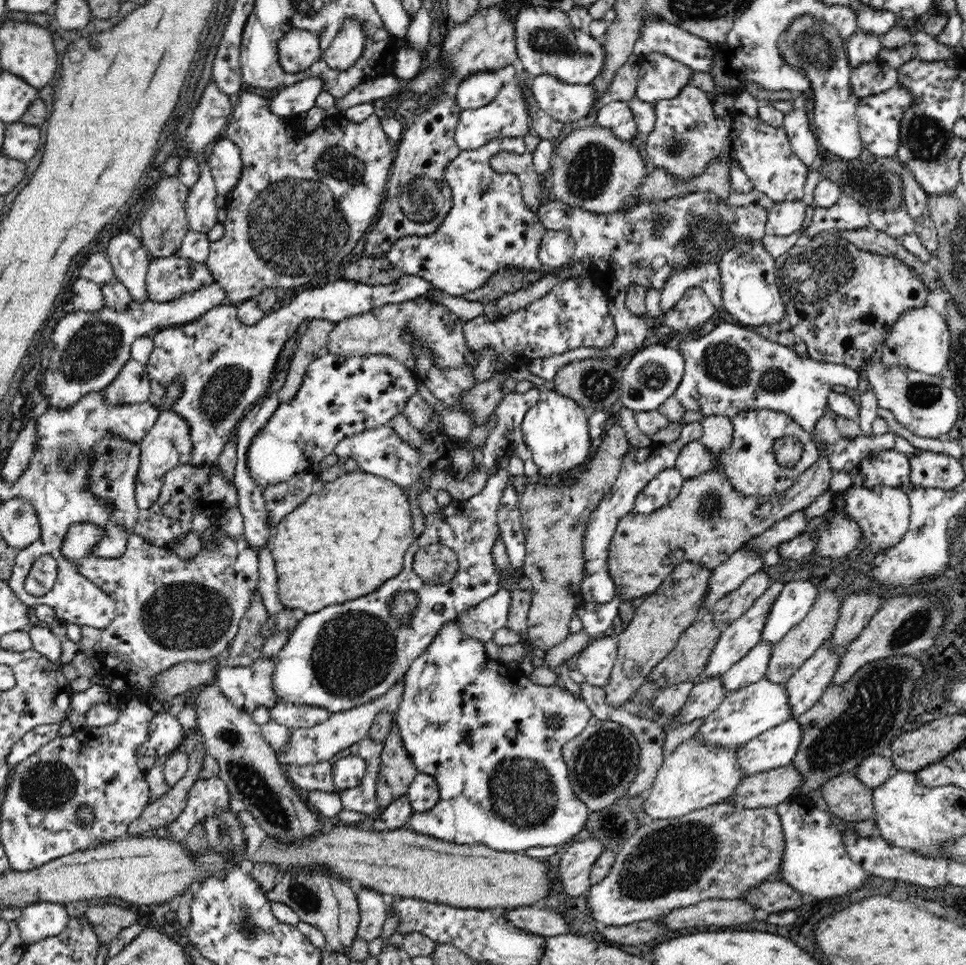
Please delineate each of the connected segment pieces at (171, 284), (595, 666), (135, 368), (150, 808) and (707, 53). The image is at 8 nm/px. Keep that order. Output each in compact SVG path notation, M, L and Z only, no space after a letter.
M174 254L151 259L145 290L150 301L166 303L210 282L214 282L214 277L205 262L200 264Z
M616 636L594 639L591 644L581 650L578 656L577 670L582 673L586 683L604 687L613 670L618 650Z
M132 358L105 388L105 399L112 405L145 405L149 396L150 379L146 375L146 367Z
M200 743L194 747L189 755L189 767L185 776L172 785L167 794L158 800L150 801L142 814L130 823L127 836L140 836L144 832L152 831L176 820L186 806L190 788L199 780L198 772L202 770L205 745Z
M656 17L643 22L633 52L645 56L662 53L688 65L693 71L702 72L710 71L716 55L714 46L709 41Z

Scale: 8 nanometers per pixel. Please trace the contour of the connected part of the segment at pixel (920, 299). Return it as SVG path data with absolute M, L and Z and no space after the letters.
M822 233L814 240L801 237L793 248L775 259L775 278L782 301L786 303L786 318L777 325L750 329L768 340L791 348L803 342L812 360L843 364L858 372L864 369L866 360L883 345L893 330L893 324L904 318L906 312L928 306L927 298L930 294L930 288L921 276L902 259L863 252L831 233Z

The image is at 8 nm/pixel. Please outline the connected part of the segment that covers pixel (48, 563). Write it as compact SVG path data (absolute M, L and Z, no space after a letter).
M51 555L38 556L34 560L23 586L26 592L32 596L44 596L54 586L57 574L57 562Z

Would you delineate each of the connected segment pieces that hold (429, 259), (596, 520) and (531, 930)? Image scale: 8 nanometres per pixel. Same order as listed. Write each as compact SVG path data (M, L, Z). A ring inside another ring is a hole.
M498 137L480 148L462 151L454 157L454 160L450 161L450 166L446 168L446 181L452 187L454 204L448 216L442 221L442 226L430 236L406 236L398 240L393 248L388 250L385 258L400 269L401 274L419 276L433 284L436 289L460 297L486 284L486 281L500 269L544 274L543 270L546 266L539 259L538 253L542 238L547 234L548 229L541 223L538 214L524 203L520 180L514 174L497 174L489 164L489 160L495 154L521 155L526 151L524 139Z
M698 421L686 423L677 441L671 444L654 445L648 448L629 448L622 458L622 466L617 481L610 492L599 502L596 510L590 515L587 522L585 539L583 540L585 556L585 577L581 584L579 599L583 602L596 602L604 604L610 602L617 591L615 582L609 573L607 563L610 543L616 532L617 522L624 516L633 512L633 506L638 493L652 480L655 475L667 468L675 468L679 454L684 446L692 441L700 441L703 433L703 424Z
M536 905L536 908L502 910L502 917L511 926L529 934L550 937L569 933L568 922L562 915L540 905ZM538 908L542 908L542 910L538 910Z

